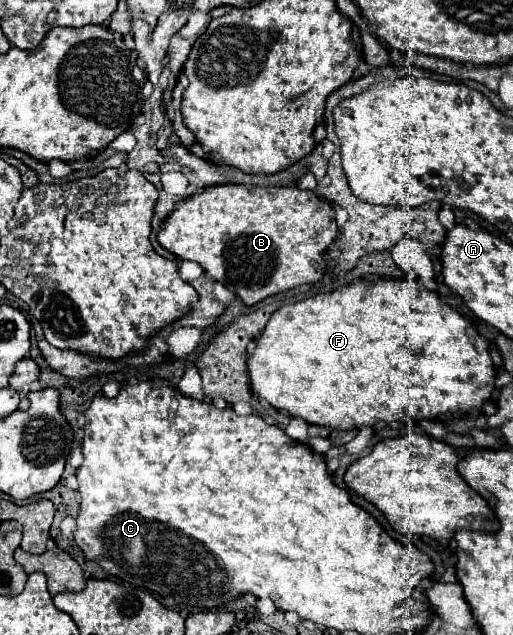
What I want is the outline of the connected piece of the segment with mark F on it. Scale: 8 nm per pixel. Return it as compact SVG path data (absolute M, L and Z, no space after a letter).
M360 280L348 286L342 286L328 294L316 294L312 298L286 304L278 308L266 328L262 330L260 338L256 340L254 352L248 356L248 374L250 386L258 392L270 406L278 410L286 410L290 416L304 418L308 424L330 426L336 430L360 428L360 426L374 426L378 420L382 422L418 422L423 419L435 419L454 412L468 412L472 408L480 408L484 400L490 398L494 390L494 364L490 358L489 343L478 333L472 321L452 307L442 304L437 292L427 290L415 280Z

